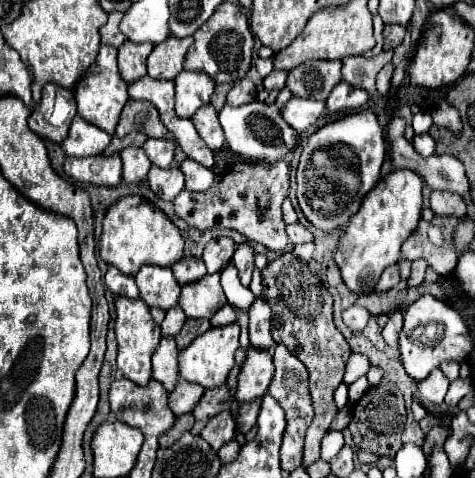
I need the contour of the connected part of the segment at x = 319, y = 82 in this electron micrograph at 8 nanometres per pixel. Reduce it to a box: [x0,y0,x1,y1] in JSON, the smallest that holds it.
[286,60,342,100]

